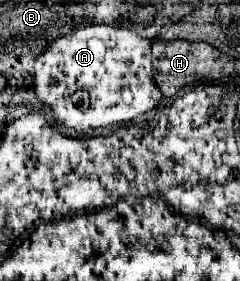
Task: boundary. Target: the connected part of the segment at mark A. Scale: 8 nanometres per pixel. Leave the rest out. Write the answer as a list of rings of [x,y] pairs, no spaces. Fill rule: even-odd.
[[[88,25],[56,39],[48,51],[38,55],[34,67],[36,97],[52,107],[58,121],[74,127],[78,133],[132,121],[154,109],[162,99],[152,77],[150,41],[128,31],[108,25]],[[86,91],[88,103],[76,101],[76,93]]]

